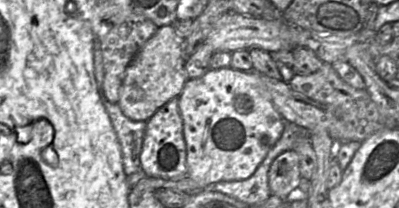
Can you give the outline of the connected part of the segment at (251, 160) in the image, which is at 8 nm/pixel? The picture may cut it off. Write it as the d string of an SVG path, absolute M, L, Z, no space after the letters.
M230 66L208 70L201 77L188 79L178 97L178 106L183 121L187 175L203 189L216 182L245 180L252 176L281 137L286 124L274 107L260 74L235 70Z

